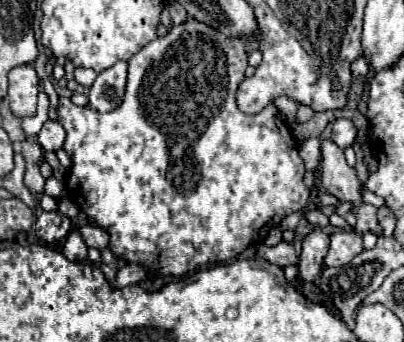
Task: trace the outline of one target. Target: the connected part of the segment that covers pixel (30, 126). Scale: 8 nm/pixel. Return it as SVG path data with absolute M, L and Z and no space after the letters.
M39 92L39 104L37 104L37 114L31 118L23 118L21 126L27 136L37 136L41 126L47 122L47 108L49 108L49 96L45 92Z

